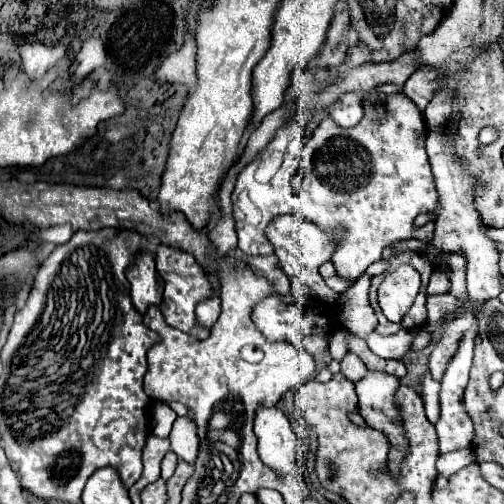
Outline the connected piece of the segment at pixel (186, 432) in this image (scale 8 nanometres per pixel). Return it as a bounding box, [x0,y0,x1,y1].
[172,416,198,462]

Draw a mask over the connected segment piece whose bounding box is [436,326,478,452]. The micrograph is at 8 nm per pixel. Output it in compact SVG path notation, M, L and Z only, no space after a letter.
M474 326L474 330L466 332L466 336L460 342L460 348L456 352L456 356L450 360L446 374L442 378L442 390L440 390L440 420L436 424L438 430L438 438L440 438L440 452L452 452L452 450L460 450L460 448L470 448L472 440L474 440L474 424L470 422L470 416L466 414L464 406L462 406L462 394L466 390L468 384L468 372L472 366L472 350L474 350L474 336L478 332L478 326Z

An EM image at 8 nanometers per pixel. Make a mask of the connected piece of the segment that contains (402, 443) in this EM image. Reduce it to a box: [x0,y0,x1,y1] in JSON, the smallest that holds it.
[356,372,408,476]

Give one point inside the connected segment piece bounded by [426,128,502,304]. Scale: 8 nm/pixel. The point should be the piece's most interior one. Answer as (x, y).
(459, 228)

